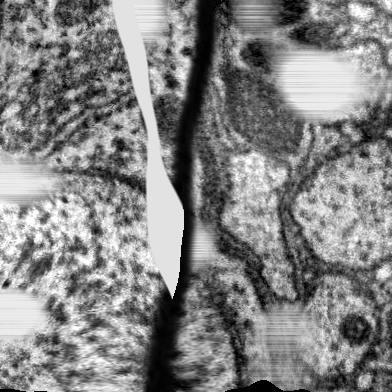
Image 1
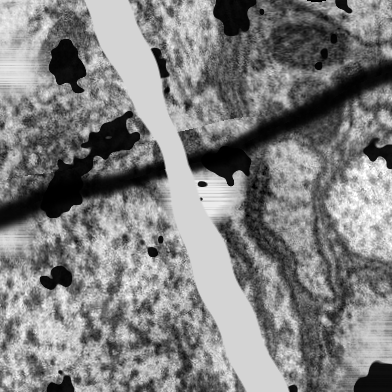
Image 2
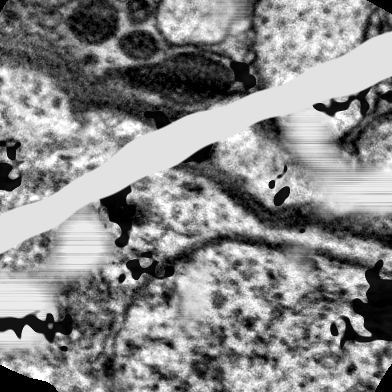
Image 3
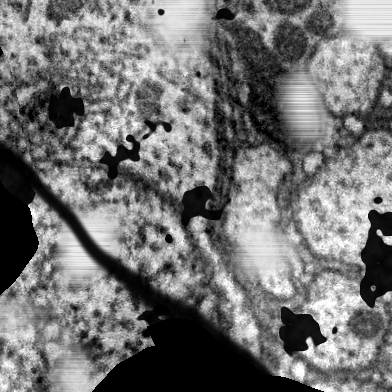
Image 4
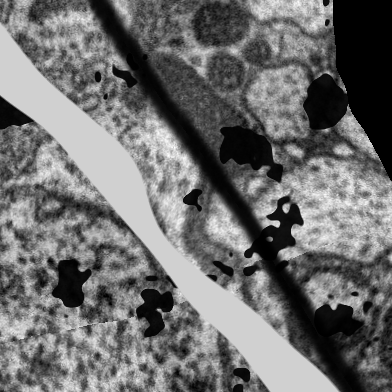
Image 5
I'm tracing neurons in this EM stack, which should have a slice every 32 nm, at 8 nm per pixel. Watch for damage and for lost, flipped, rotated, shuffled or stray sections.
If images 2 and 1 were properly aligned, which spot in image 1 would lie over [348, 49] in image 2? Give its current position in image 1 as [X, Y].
[301, 9]

